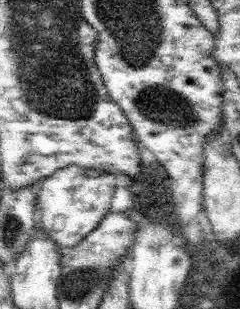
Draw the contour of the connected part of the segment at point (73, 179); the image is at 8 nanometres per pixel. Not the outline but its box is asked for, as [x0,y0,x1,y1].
[36,166,116,250]

